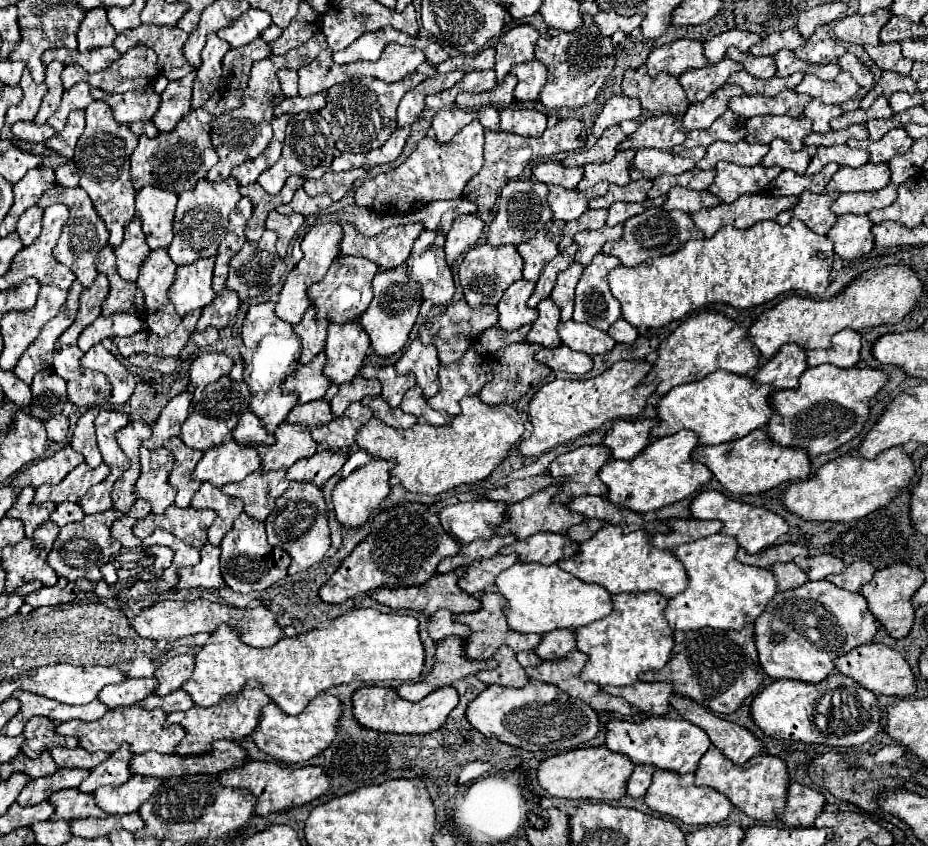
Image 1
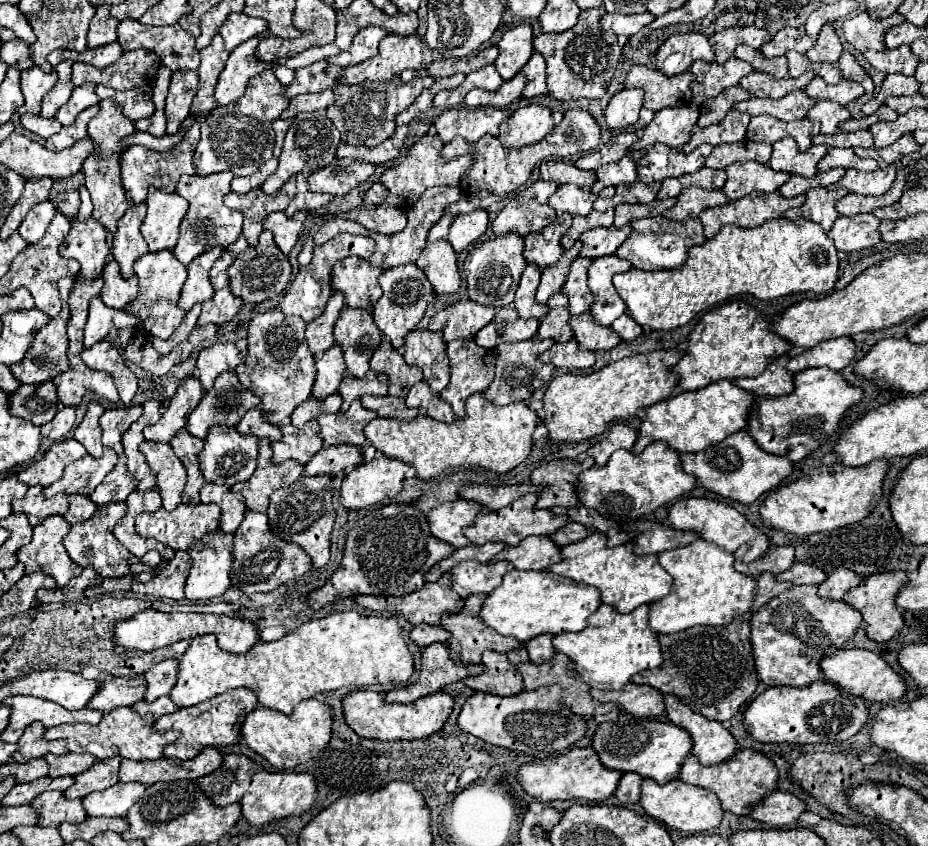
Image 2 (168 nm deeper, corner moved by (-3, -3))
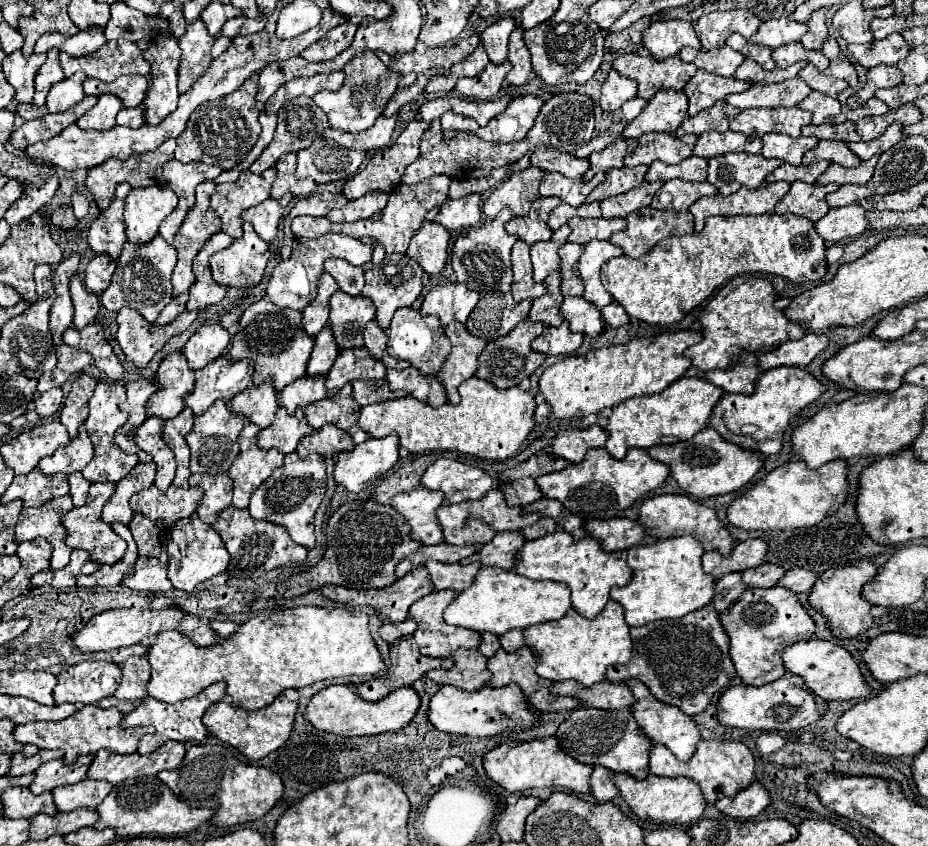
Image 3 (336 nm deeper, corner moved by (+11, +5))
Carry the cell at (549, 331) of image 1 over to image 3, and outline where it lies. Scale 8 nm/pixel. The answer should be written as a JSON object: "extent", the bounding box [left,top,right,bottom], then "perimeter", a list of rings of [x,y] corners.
{"extent":[530,270,564,326],"perimeter":[[[558,270],[550,272],[550,276],[544,280],[548,284],[548,292],[542,298],[536,298],[530,310],[530,320],[532,322],[544,322],[548,326],[556,326],[562,324],[562,314],[560,314],[560,304],[564,300],[562,292],[560,292],[560,282],[562,276]]]}

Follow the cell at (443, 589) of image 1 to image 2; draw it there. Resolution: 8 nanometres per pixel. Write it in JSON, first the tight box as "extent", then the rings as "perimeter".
{"extent":[356,572,464,624],"perimeter":[[[450,572],[444,574],[438,582],[432,582],[432,584],[424,584],[424,588],[412,592],[412,594],[406,594],[406,596],[356,596],[356,602],[364,608],[370,608],[374,612],[394,612],[394,614],[400,614],[404,616],[410,624],[440,624],[442,616],[444,614],[456,614],[464,608],[464,600],[460,596],[456,596],[456,592],[452,590],[452,584],[450,584]]]}

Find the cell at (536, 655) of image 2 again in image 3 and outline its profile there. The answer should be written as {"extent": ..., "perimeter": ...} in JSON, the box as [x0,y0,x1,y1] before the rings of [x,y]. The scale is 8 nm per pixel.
{"extent":[500,630,524,652],"perimeter":[[[510,630],[510,632],[506,632],[500,638],[500,644],[502,644],[502,648],[506,652],[516,652],[518,648],[524,646],[524,642],[522,642],[522,630]]]}

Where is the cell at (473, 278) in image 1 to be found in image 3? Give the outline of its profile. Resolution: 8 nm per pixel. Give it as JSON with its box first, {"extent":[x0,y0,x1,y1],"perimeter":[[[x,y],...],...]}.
{"extent":[452,208,518,292],"perimeter":[[[502,208],[502,212],[490,220],[484,222],[478,228],[468,228],[466,232],[462,232],[452,248],[452,268],[458,276],[458,282],[466,284],[468,290],[476,290],[476,292],[508,292],[510,284],[512,284],[512,268],[510,268],[510,250],[514,246],[514,242],[518,240],[514,234],[508,234],[504,230],[504,224],[512,218],[512,210],[510,208]]]}

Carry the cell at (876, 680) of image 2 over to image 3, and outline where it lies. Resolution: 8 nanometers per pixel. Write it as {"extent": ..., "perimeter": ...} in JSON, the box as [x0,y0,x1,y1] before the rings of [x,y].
{"extent":[782,638,872,700],"perimeter":[[[818,638],[796,642],[782,652],[782,660],[786,670],[804,678],[806,688],[822,700],[862,700],[872,692],[854,658],[834,642],[824,642]]]}

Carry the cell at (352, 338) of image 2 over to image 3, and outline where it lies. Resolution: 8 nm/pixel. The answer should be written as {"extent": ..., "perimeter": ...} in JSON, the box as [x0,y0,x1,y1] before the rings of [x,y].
{"extent":[328,292,374,350],"perimeter":[[[334,292],[330,298],[330,318],[328,324],[334,328],[334,338],[340,350],[362,346],[362,332],[368,320],[374,318],[374,304],[366,296],[348,296],[344,292]]]}

